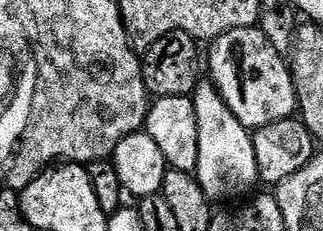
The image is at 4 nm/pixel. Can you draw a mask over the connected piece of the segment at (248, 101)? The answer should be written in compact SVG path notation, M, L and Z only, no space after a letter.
M258 28L233 30L220 36L209 47L209 81L214 83L232 116L251 132L293 118L298 109L298 94L294 90L294 77L290 75L287 59L282 59L270 47L269 40L261 32Z

